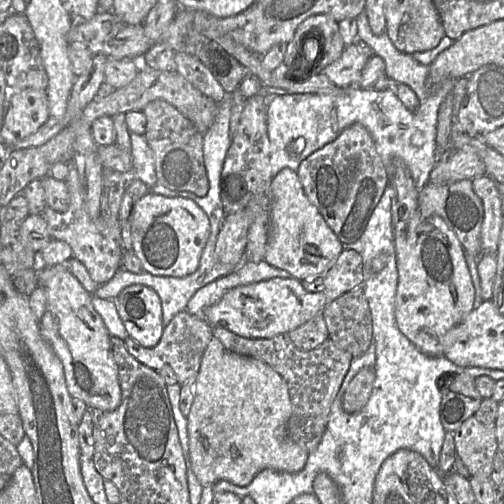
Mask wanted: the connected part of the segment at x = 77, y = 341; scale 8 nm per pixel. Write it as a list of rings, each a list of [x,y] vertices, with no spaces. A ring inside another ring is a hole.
[[[64,265],[59,266],[57,272],[43,285],[46,292],[46,309],[39,320],[40,333],[61,360],[67,389],[71,397],[84,401],[88,409],[113,411],[121,403],[121,387],[118,379],[118,367],[111,350],[111,334],[93,306],[92,296],[94,294],[87,292],[68,268]]]

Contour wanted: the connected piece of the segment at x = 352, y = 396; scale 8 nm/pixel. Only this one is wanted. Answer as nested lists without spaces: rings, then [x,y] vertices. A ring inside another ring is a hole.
[[[369,367],[361,369],[354,376],[342,399],[342,408],[346,413],[357,413],[367,404],[372,393],[375,377],[375,369]]]

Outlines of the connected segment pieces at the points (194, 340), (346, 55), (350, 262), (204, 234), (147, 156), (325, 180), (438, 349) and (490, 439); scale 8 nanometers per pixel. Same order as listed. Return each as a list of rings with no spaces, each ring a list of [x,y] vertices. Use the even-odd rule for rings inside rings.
[[[187,310],[179,312],[174,316],[166,327],[157,345],[144,347],[130,336],[125,339],[128,352],[140,363],[158,371],[165,365],[169,365],[177,378],[177,383],[182,385],[188,379],[197,377],[202,356],[214,336],[211,326],[204,316],[196,316]]]
[[[353,43],[345,46],[341,57],[325,67],[321,73],[339,87],[358,86],[368,58]]]
[[[344,249],[324,277],[314,283],[301,281],[308,292],[322,292],[331,302],[364,282],[361,255],[353,249]]]
[[[149,191],[133,212],[133,249],[145,272],[158,276],[185,277],[194,273],[210,235],[206,212],[192,199],[168,197]]]
[[[133,132],[129,134],[133,162],[131,179],[137,178],[151,188],[158,183],[154,153],[144,135],[138,135]]]
[[[361,124],[344,129],[338,137],[304,159],[297,170],[308,200],[318,209],[342,244],[357,241],[378,204],[388,175],[372,136]]]
[[[419,209],[407,223],[398,222],[394,227],[394,248],[398,271],[397,327],[425,355],[444,356],[445,334],[474,309],[475,291],[465,251],[441,217],[424,218]]]
[[[471,416],[454,432],[457,455],[470,476],[491,477],[493,461],[498,452],[495,426],[487,426]]]

